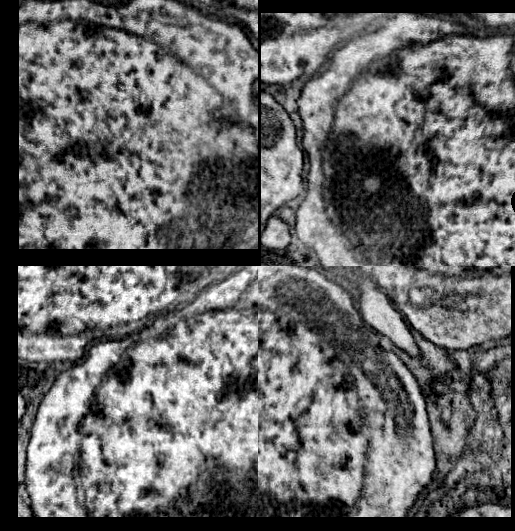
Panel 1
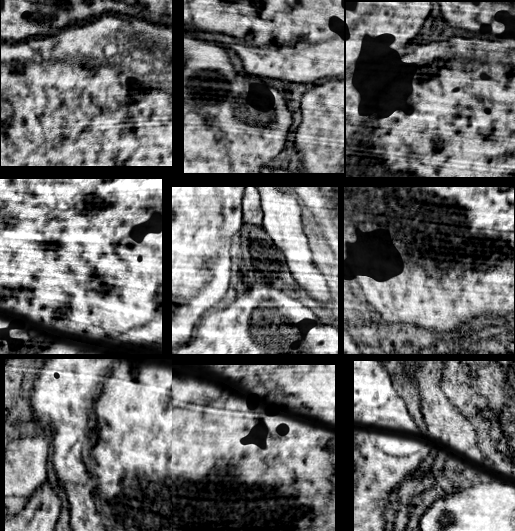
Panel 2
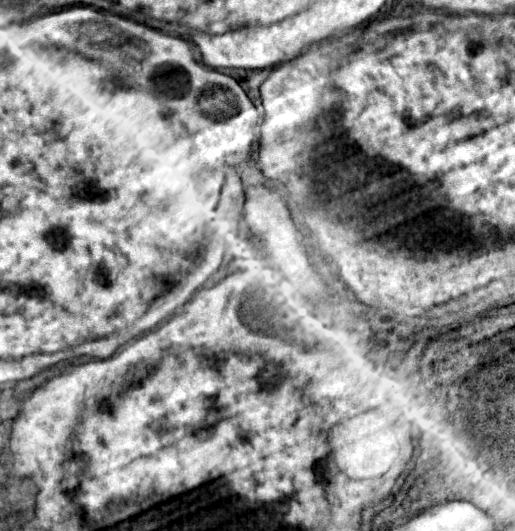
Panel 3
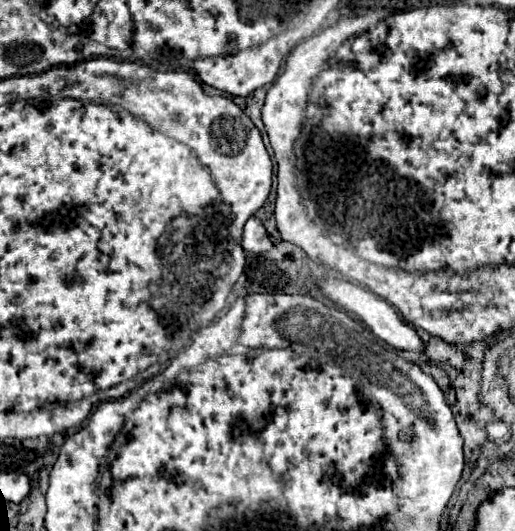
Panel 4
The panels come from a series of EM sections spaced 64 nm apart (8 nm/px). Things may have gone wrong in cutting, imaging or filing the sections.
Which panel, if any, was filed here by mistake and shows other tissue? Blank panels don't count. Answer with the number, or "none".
none

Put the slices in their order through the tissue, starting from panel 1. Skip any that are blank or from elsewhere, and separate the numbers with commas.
1, 4, 3, 2

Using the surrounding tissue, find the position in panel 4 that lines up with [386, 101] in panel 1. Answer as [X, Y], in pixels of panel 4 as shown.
[345, 90]

